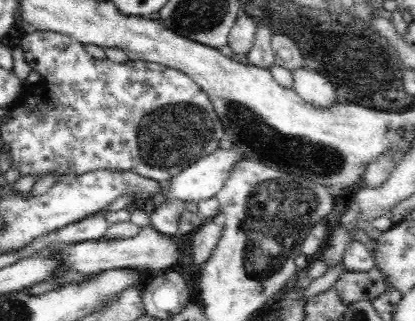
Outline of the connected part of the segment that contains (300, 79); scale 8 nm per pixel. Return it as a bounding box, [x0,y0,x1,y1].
[292,67,339,110]

